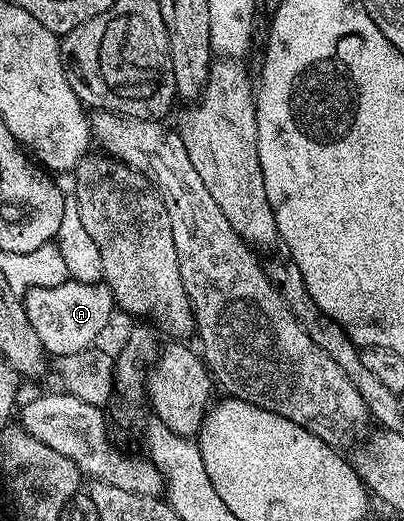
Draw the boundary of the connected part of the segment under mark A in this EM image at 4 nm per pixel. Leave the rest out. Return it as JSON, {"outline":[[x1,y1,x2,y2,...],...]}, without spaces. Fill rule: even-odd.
{"outline":[[67,278,60,286,32,288,25,293,24,303,28,322,51,357,61,358,87,351,90,344,110,324,110,315,116,312,114,296,106,283,85,284]]}

